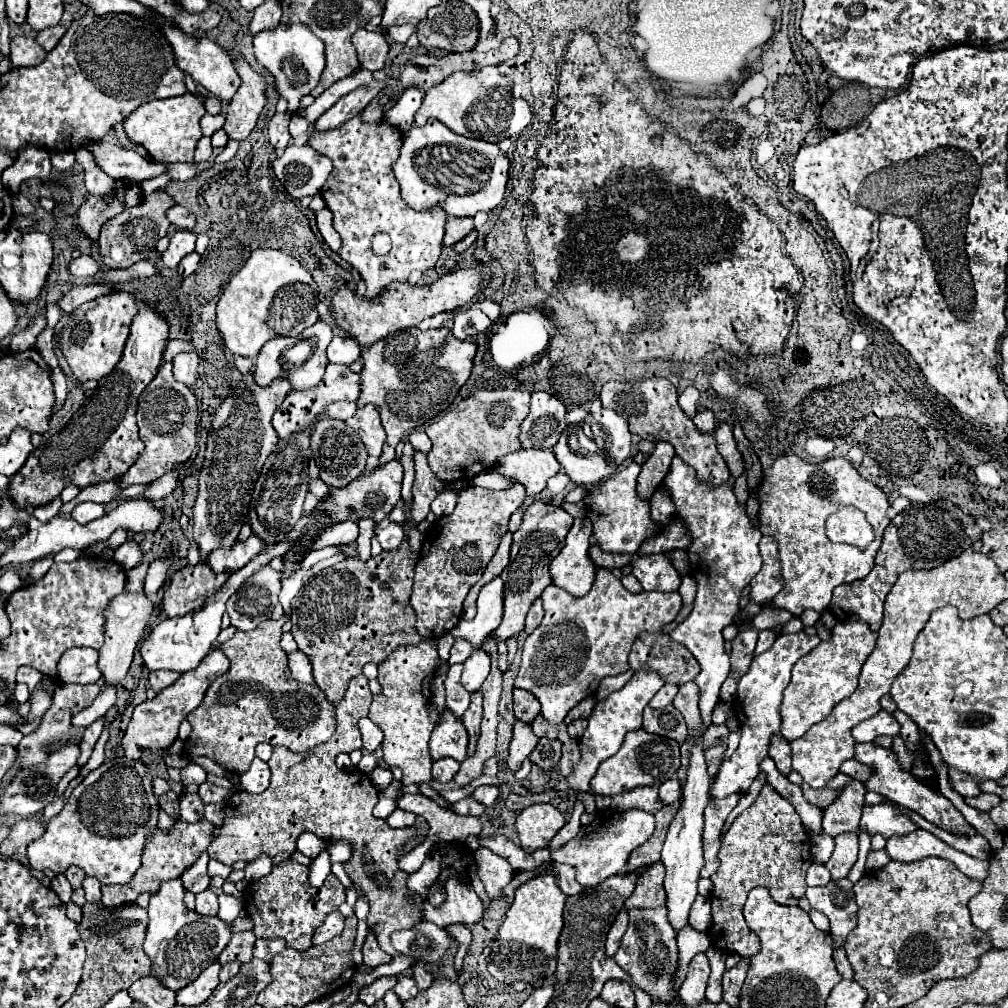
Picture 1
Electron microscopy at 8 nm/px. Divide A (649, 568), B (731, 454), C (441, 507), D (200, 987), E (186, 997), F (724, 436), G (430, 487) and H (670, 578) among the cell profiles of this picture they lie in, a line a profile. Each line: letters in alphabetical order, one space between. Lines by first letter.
A H
B F
C
D E
G

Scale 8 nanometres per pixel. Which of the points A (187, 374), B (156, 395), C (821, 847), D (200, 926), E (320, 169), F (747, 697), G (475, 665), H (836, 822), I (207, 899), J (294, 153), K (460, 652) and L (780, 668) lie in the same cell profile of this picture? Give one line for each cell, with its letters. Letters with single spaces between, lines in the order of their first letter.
A
B
C
D
E J
F L
G
H
I
K

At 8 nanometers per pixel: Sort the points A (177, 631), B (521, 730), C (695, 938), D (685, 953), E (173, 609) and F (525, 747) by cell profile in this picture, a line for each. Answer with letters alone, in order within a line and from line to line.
A
B F
C D
E

